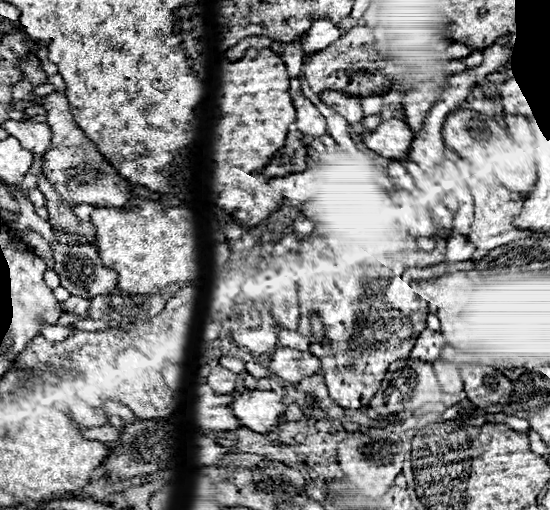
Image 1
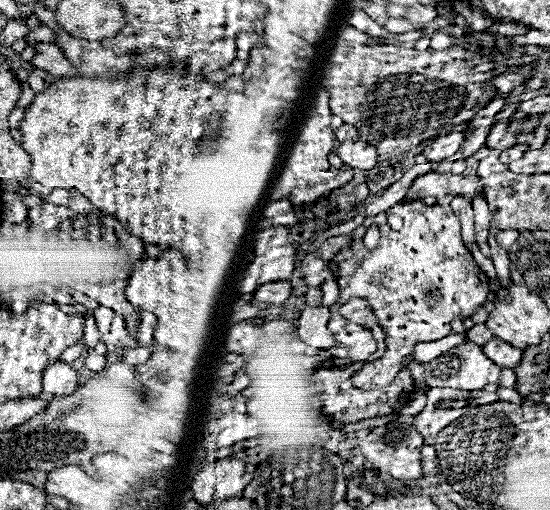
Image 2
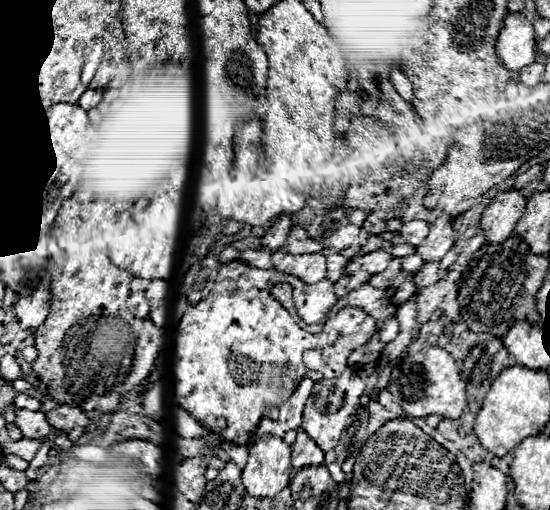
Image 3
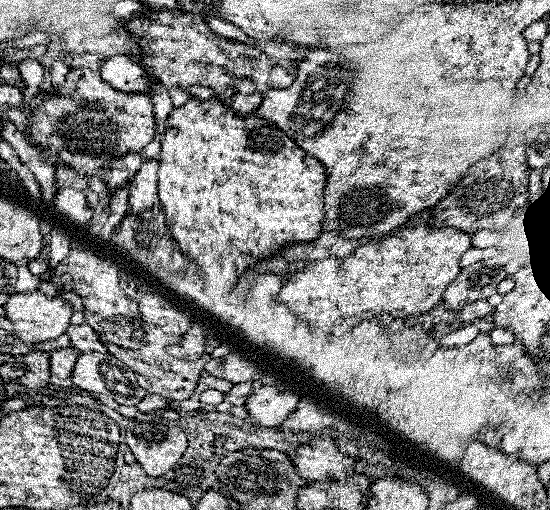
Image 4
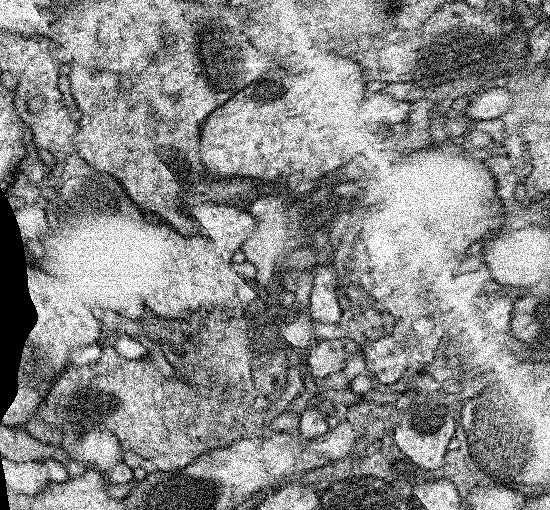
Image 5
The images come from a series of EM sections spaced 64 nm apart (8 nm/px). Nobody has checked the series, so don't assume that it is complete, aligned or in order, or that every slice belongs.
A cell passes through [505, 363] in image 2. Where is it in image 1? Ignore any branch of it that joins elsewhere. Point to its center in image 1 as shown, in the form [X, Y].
[448, 375]

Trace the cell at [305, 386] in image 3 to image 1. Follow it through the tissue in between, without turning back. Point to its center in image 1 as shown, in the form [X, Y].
[430, 344]

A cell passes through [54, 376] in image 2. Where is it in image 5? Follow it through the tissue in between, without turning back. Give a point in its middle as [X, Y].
[88, 356]

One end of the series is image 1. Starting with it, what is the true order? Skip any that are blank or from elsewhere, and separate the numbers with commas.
1, 4, 5, 3, 2

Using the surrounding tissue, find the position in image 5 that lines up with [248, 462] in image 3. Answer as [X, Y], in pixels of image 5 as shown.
[517, 232]

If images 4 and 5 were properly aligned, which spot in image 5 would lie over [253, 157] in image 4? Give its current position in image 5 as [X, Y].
[273, 109]

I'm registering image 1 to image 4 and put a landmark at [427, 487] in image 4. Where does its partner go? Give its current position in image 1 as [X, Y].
[154, 494]

